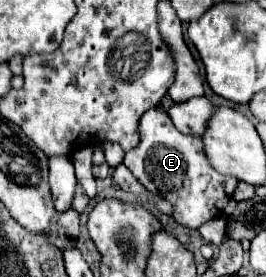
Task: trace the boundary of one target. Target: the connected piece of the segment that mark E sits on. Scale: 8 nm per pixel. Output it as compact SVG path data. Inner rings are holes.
M154 107L140 119L140 143L136 149L124 155L124 165L134 177L146 185L148 191L168 199L174 205L174 219L186 227L198 229L202 223L218 217L238 185L238 179L226 177L210 167L202 139L194 135L182 135L166 111Z

